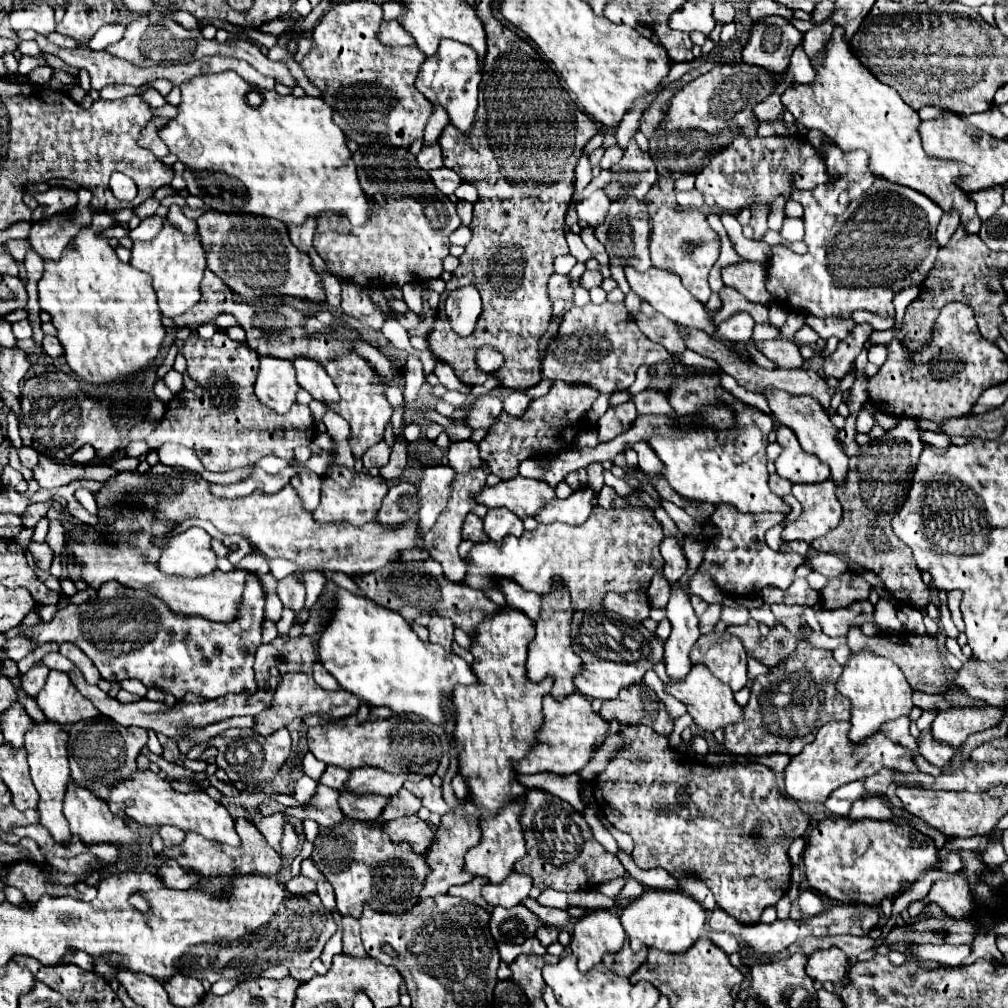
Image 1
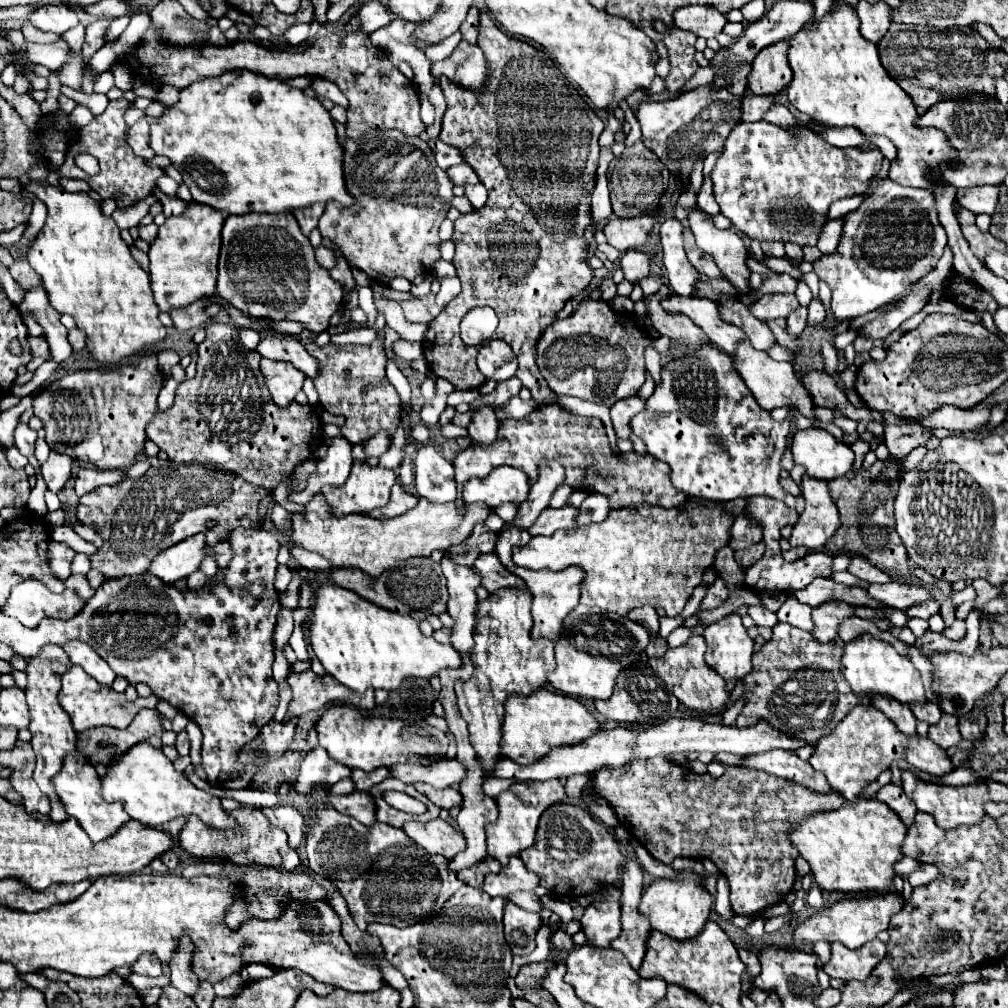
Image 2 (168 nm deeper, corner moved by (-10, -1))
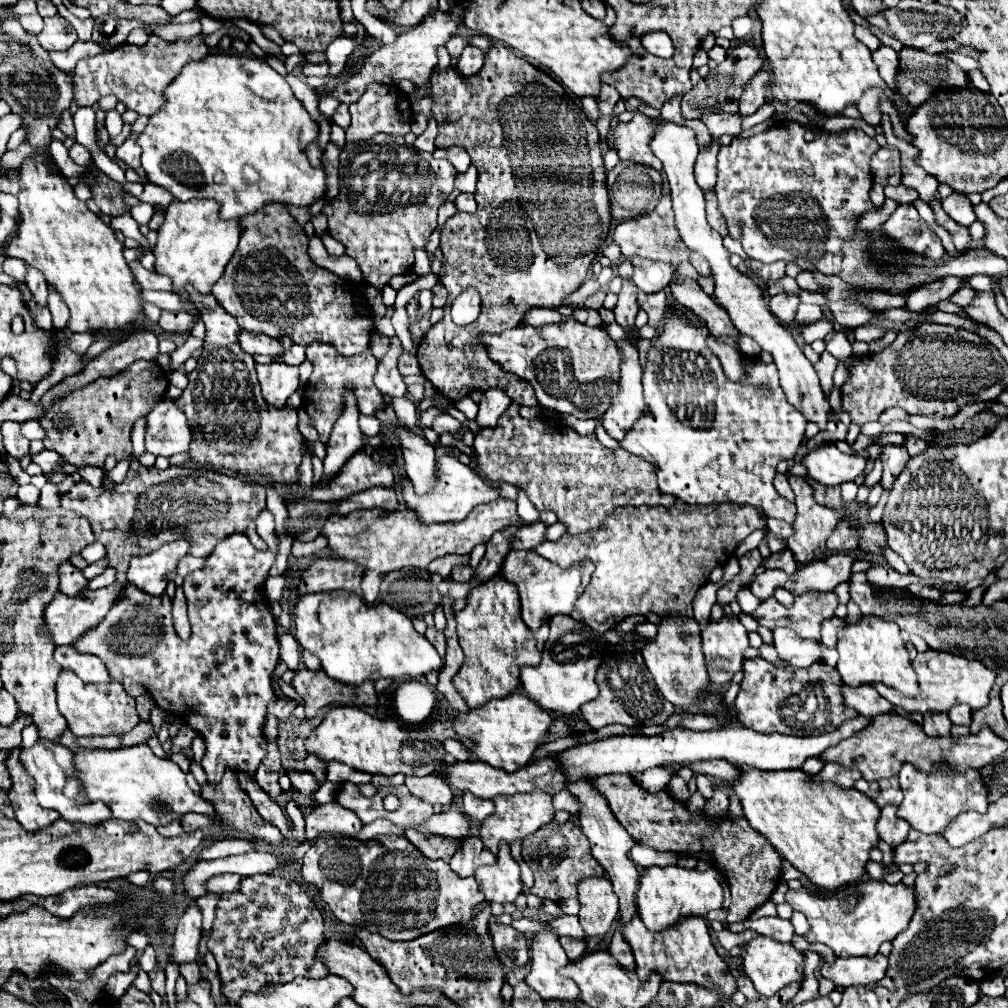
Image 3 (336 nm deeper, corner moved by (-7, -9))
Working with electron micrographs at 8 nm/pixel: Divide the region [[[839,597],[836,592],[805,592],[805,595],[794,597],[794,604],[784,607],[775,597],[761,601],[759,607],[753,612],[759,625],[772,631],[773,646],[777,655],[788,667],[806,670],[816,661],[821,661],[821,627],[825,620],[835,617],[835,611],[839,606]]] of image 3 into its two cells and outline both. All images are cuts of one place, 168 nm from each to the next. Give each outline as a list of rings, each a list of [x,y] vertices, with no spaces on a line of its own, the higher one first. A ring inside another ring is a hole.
[[[805,592],[805,595],[794,597],[794,604],[790,607],[784,607],[775,597],[761,601],[759,607],[753,612],[759,625],[761,624],[770,631],[776,627],[787,627],[796,632],[802,639],[811,639],[815,642],[821,640],[821,627],[825,620],[835,617],[835,611],[839,606],[839,597],[836,592]]]
[[[776,627],[772,630],[772,634],[772,645],[781,661],[788,667],[806,670],[811,664],[822,660],[820,642],[802,639],[787,627]]]

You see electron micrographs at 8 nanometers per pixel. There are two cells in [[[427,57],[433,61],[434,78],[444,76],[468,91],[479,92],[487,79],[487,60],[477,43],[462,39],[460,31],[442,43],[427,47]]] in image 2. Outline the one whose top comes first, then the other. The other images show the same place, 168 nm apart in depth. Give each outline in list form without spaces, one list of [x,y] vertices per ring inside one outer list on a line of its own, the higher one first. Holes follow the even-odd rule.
[[[460,31],[455,32],[453,36],[449,36],[444,39],[442,43],[438,45],[433,45],[433,47],[427,47],[426,53],[427,57],[431,61],[442,61],[448,59],[459,46],[460,41],[462,41],[462,33]]]
[[[462,39],[448,59],[433,61],[431,72],[434,78],[444,76],[468,91],[479,92],[488,76],[487,60],[477,43]]]

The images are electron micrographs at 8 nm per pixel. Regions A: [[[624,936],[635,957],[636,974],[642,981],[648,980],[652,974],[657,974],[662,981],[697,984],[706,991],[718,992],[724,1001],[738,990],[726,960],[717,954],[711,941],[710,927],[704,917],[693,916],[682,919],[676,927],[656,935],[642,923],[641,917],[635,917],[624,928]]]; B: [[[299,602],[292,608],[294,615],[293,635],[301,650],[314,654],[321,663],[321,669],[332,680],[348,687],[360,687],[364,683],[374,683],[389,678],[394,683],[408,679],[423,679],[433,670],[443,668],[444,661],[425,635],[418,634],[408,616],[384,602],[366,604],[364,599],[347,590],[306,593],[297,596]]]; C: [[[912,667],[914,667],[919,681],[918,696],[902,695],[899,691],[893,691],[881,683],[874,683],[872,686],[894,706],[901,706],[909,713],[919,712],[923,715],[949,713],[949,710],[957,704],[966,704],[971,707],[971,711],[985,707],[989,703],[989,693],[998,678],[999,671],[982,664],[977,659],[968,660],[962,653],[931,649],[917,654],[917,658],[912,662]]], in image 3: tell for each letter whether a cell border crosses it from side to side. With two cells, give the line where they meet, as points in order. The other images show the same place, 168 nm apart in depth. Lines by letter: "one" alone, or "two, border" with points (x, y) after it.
A: one
B: one
C: one

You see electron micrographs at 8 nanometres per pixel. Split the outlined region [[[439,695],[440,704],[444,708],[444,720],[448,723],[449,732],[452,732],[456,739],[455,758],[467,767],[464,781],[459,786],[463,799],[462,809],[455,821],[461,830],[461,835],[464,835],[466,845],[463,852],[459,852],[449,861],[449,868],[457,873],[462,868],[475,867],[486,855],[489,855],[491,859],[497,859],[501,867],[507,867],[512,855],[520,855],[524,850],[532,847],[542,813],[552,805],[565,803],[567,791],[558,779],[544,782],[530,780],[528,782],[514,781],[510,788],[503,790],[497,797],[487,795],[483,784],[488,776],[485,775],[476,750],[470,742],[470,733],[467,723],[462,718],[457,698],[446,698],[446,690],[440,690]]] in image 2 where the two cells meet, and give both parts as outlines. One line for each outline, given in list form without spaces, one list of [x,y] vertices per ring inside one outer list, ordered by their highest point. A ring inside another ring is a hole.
[[[440,690],[439,695],[440,704],[442,708],[444,708],[444,720],[448,723],[449,732],[452,732],[456,739],[457,753],[455,758],[467,767],[464,781],[462,781],[459,786],[459,791],[463,799],[462,809],[455,821],[457,827],[461,830],[461,835],[464,835],[466,845],[463,852],[459,852],[457,856],[454,856],[452,860],[449,861],[450,870],[457,873],[462,870],[462,868],[475,867],[476,864],[481,863],[481,860],[486,857],[487,839],[485,829],[487,824],[491,824],[491,822],[497,820],[499,808],[495,797],[487,795],[483,789],[483,784],[485,784],[488,776],[485,775],[484,769],[480,765],[478,756],[476,755],[476,750],[474,750],[470,742],[470,733],[467,728],[467,723],[464,718],[462,718],[457,698],[446,698],[446,690]]]
[[[558,779],[544,782],[537,780],[514,781],[510,788],[503,790],[495,799],[499,808],[499,815],[497,820],[487,824],[485,829],[487,855],[491,859],[497,859],[501,863],[501,867],[507,867],[512,855],[520,855],[524,850],[532,847],[542,813],[552,805],[565,803],[567,791]]]

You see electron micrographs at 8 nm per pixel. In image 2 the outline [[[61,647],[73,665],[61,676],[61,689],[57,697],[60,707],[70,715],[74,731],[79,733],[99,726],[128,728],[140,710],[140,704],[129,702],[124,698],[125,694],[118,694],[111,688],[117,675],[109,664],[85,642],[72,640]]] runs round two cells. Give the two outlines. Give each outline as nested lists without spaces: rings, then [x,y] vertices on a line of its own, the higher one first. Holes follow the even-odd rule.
[[[72,640],[61,647],[73,665],[81,666],[89,676],[92,676],[100,684],[112,687],[117,676],[116,673],[90,644]]]
[[[72,665],[61,676],[61,689],[58,700],[61,708],[70,715],[74,731],[77,733],[94,727],[106,726],[124,730],[130,726],[130,722],[140,710],[138,702],[129,702],[124,698],[125,694],[118,694],[110,686],[100,684],[89,676],[81,666]]]

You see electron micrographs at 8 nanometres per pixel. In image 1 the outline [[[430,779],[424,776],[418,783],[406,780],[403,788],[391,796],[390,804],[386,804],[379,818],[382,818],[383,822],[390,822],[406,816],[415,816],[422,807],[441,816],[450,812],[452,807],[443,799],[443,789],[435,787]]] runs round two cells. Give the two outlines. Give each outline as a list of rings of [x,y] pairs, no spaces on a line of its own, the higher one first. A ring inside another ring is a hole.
[[[424,776],[424,779],[420,779],[418,783],[406,780],[403,783],[403,788],[406,788],[407,791],[418,797],[421,805],[430,810],[431,813],[443,816],[447,812],[450,812],[452,807],[446,804],[446,800],[443,799],[443,789],[435,787],[430,779],[430,777]]]
[[[401,788],[396,795],[391,796],[390,804],[386,804],[379,818],[382,818],[383,822],[390,822],[394,819],[406,818],[406,816],[415,816],[422,807],[418,797],[406,788]]]

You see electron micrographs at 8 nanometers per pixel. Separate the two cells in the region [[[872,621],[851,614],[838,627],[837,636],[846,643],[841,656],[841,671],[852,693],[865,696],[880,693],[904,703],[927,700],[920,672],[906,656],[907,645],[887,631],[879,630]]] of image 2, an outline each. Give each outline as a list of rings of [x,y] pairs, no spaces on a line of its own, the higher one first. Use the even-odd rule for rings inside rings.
[[[851,614],[851,616],[840,622],[837,636],[840,636],[843,642],[848,643],[858,638],[860,635],[869,633],[869,635],[880,638],[880,640],[884,640],[891,644],[899,654],[907,654],[907,645],[904,642],[894,638],[893,635],[889,634],[887,631],[883,632],[883,630],[879,630],[872,621],[873,620],[863,619],[858,617],[858,615]]]
[[[869,633],[858,636],[843,647],[841,671],[855,695],[880,693],[904,703],[927,700],[920,672],[910,659],[905,654],[899,654],[888,642]]]

